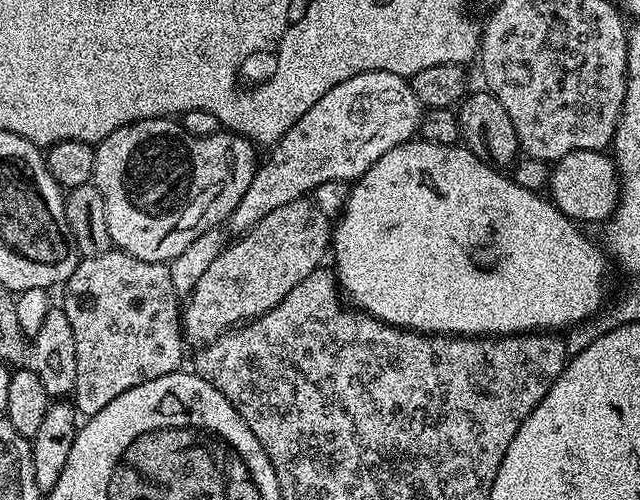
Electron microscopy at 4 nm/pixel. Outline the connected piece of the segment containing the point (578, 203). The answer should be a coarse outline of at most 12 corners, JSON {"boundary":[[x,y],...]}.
{"boundary":[[599,150],[556,160],[546,190],[577,224],[620,205],[615,161]]}

